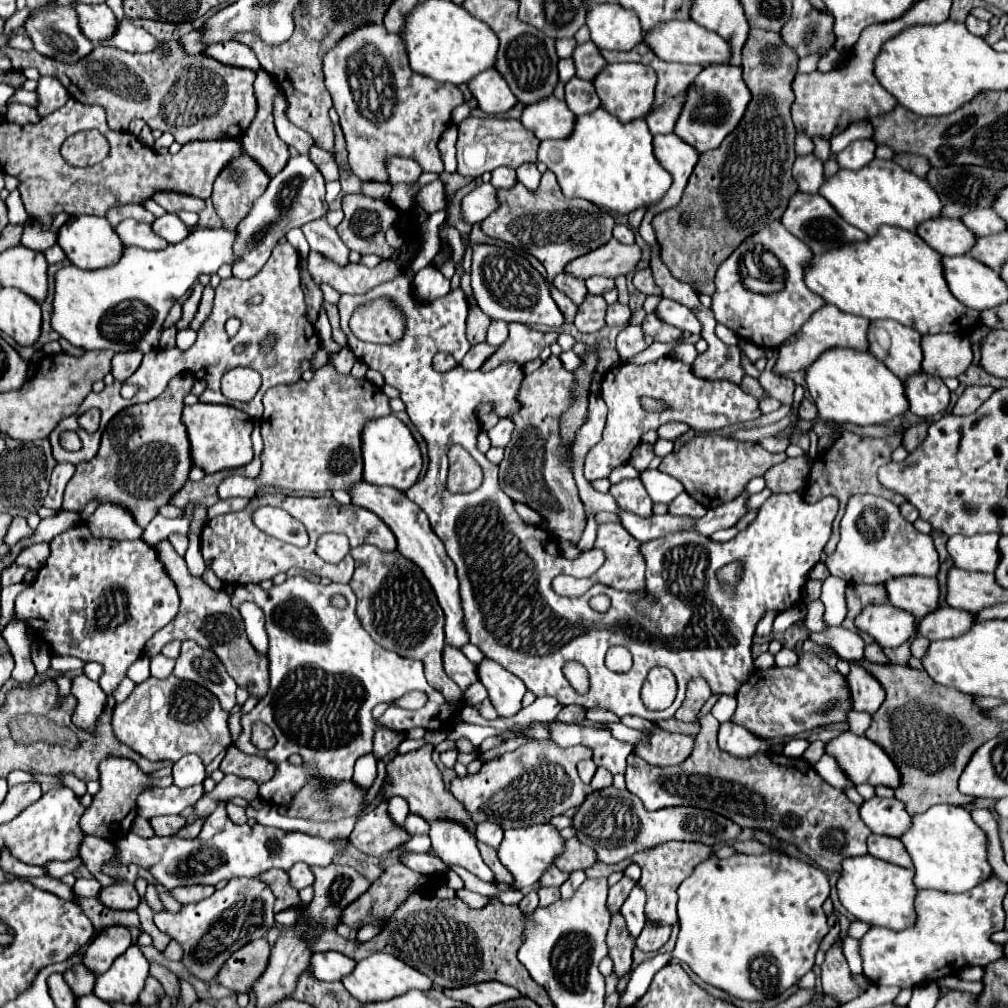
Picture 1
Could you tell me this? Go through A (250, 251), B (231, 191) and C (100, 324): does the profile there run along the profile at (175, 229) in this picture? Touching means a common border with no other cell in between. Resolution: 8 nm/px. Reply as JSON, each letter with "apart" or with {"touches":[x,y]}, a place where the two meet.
{"A":"apart","B":"apart","C":{"touches":[181,240]}}

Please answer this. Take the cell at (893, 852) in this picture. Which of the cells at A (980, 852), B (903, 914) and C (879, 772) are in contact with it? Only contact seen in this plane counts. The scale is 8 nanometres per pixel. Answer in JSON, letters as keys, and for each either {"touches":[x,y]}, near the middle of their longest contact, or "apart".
{"A":{"touches":[907,852]},"B":{"touches":[889,862]},"C":"apart"}

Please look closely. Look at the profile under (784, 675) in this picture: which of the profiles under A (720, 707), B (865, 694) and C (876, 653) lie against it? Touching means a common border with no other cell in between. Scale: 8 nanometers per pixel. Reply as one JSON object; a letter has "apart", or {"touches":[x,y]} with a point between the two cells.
{"A":{"touches":[735,708]},"B":{"touches":[849,692]},"C":"apart"}

